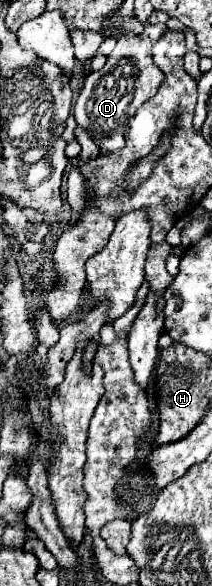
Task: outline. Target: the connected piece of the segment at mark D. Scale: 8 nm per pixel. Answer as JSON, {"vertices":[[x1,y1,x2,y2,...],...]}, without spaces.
{"vertices":[[146,23,144,33,140,33,138,37,122,35,114,51,110,53,106,65,100,71,92,71,86,77,84,87,74,105,74,119,82,129,86,129,86,133,100,147,102,153,126,147,128,121,132,119,136,109,156,93,164,75,162,71,158,71,158,67,154,67,152,47,166,31,168,31,166,25]]}

